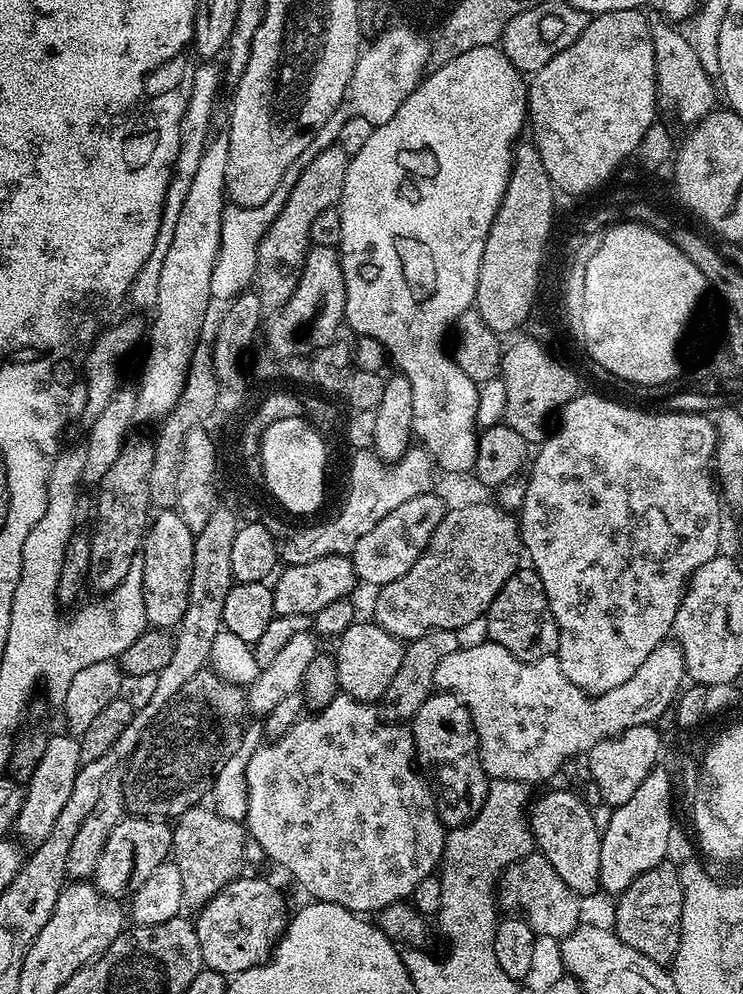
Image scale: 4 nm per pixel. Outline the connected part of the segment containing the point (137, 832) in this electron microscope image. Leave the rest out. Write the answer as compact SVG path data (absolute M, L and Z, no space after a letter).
M125 815L124 819L118 822L118 826L110 830L106 846L102 846L102 858L98 858L94 873L97 890L113 898L124 898L129 895L131 888L142 886L142 882L150 878L154 866L169 859L172 851L172 829L173 825L164 818Z

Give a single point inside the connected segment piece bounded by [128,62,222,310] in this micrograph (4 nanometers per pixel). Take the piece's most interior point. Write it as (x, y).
(195, 128)

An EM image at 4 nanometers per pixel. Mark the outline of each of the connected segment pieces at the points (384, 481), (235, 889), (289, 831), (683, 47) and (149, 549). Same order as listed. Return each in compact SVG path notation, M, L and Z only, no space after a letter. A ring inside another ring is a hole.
M412 446L402 458L394 461L381 460L371 450L357 451L352 460L352 469L348 472L348 493L344 496L344 505L333 520L325 524L312 524L309 528L296 528L278 540L278 556L285 565L314 562L314 558L326 556L348 556L354 550L358 538L363 538L390 510L402 506L410 498L424 492L433 491L432 472L434 461L423 447Z
M244 874L231 880L225 888L218 890L218 894L214 894L214 898L210 898L210 902L200 907L194 916L198 946L202 946L204 968L223 972L228 978L235 976L237 972L250 970L269 959L290 919L290 908L284 905L283 894L270 881L248 875Z
M338 695L315 714L305 715L290 726L281 737L269 739L260 745L246 769L248 815L246 832L276 864L281 864L306 891L313 901L325 900L357 914L378 914L390 904L404 902L411 897L420 882L437 871L444 855L446 829L436 813L432 789L428 787L416 758L416 747L411 731L403 723L393 722L382 715L375 703Z
M659 11L647 13L650 38L654 42L654 66L656 67L656 95L661 109L664 108L684 126L696 124L717 107L718 88L713 77L698 62L691 39L679 32L675 23L669 22ZM712 80L713 84L712 85Z
M160 510L151 517L142 545L142 598L146 602L146 618L153 629L175 629L182 622L182 614L186 614L195 541L179 512Z

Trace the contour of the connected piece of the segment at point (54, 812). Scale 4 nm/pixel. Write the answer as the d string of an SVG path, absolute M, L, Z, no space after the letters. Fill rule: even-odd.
M52 734L47 737L42 758L38 758L37 765L26 780L24 801L14 825L14 832L15 835L20 835L19 843L29 849L37 848L42 842L46 842L46 834L50 834L62 806L69 800L70 790L74 787L74 778L80 769L80 741L75 735L63 735Z

